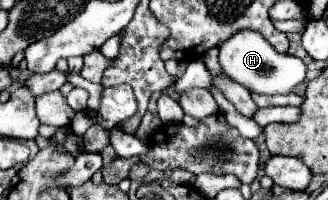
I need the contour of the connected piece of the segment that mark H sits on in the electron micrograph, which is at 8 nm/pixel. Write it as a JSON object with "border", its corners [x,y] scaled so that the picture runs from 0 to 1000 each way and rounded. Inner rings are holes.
{"border":[[[756,155],[720,165],[707,175],[707,195],[689,195],[671,225],[671,335],[707,405],[799,475],[890,465],[896,435],[915,425],[933,385],[933,325],[921,315],[921,295],[878,265],[841,265],[817,225],[817,205],[793,185],[793,165],[756,165]]]}

